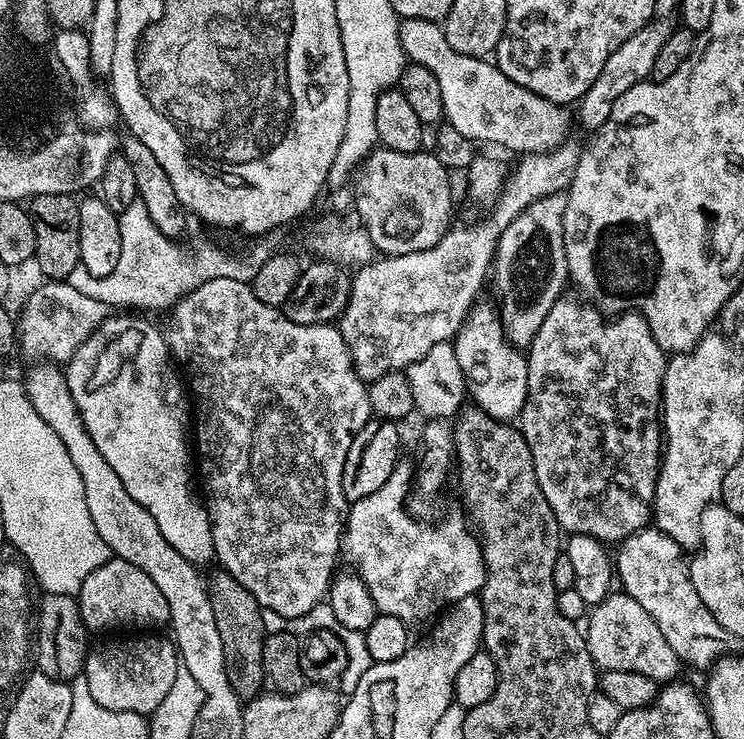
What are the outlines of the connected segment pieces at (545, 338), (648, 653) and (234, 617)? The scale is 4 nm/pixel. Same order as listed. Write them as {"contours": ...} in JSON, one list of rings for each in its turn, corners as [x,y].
{"contours":[[[[567,294],[561,295],[546,314],[542,326],[534,334],[531,344],[526,349],[528,358],[528,393],[518,417],[518,427],[526,438],[526,446],[530,446],[530,458],[534,458],[534,474],[538,474],[538,486],[542,486],[542,494],[546,494],[546,502],[550,502],[550,510],[554,510],[554,518],[561,529],[568,534],[593,536],[601,542],[619,542],[630,534],[649,527],[654,516],[656,503],[656,483],[660,473],[662,459],[662,425],[660,423],[660,390],[662,378],[668,365],[668,356],[658,346],[654,334],[650,330],[648,320],[635,310],[624,310],[621,316],[607,320],[599,312],[597,305],[575,300]]],[[[623,591],[609,593],[589,611],[584,633],[592,660],[601,671],[633,671],[652,678],[657,684],[665,684],[675,681],[682,670],[681,660],[666,642],[654,618]]],[[[216,570],[212,577],[210,575],[207,577],[206,583],[210,606],[214,606],[214,622],[218,622],[218,635],[222,637],[226,678],[230,680],[230,686],[234,686],[234,690],[240,697],[255,698],[261,695],[264,688],[262,646],[264,645],[266,627],[264,628],[264,620],[260,617],[262,615],[260,603],[256,601],[254,594],[250,594],[250,590],[246,590],[246,586],[242,586],[242,582],[238,582],[238,578],[234,578],[229,572]]]]}

